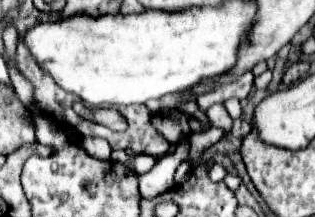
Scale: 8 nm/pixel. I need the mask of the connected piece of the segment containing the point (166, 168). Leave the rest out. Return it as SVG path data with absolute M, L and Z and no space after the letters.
M180 140L176 146L176 152L156 158L156 164L152 170L138 174L138 186L142 198L156 198L170 190L174 186L174 172L182 160L186 160L190 152L190 140Z

